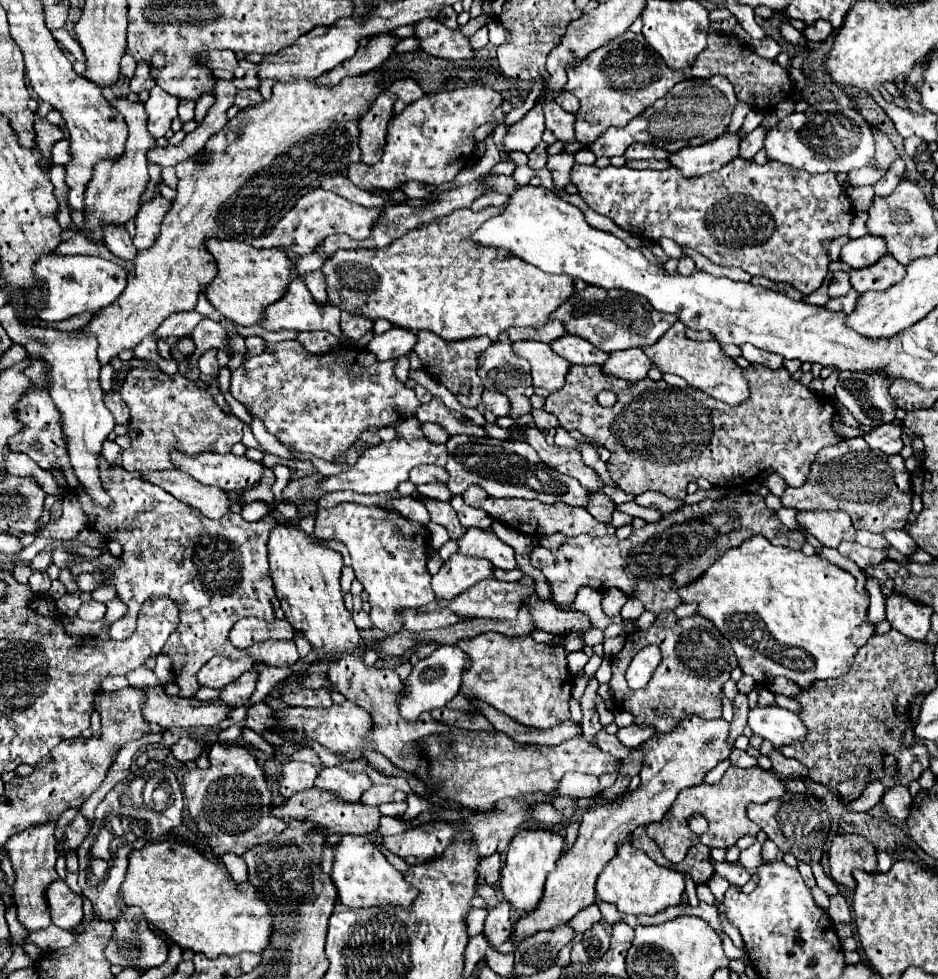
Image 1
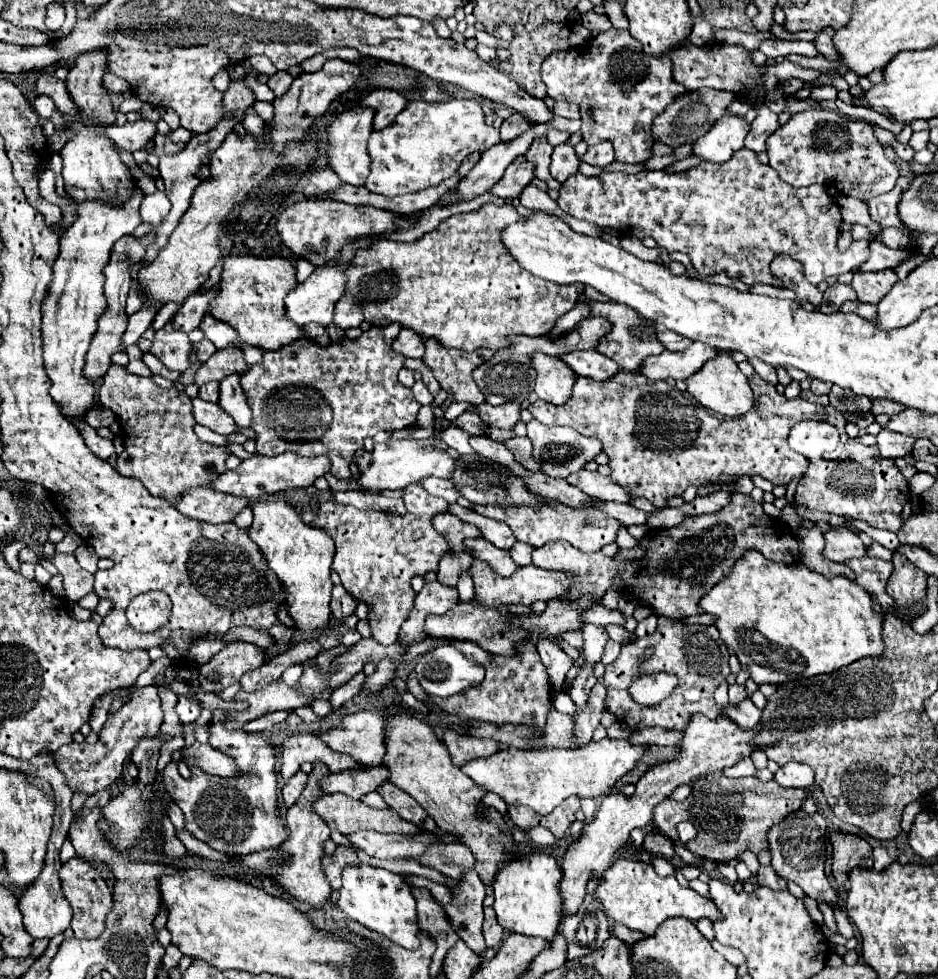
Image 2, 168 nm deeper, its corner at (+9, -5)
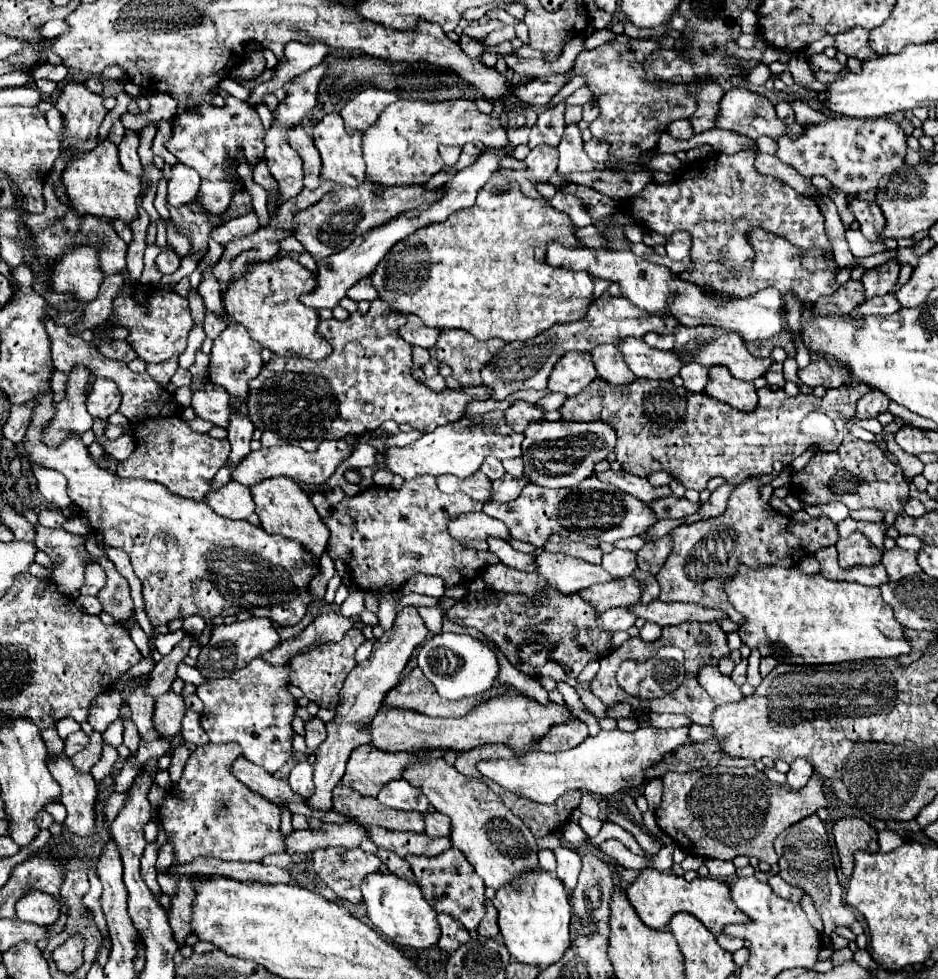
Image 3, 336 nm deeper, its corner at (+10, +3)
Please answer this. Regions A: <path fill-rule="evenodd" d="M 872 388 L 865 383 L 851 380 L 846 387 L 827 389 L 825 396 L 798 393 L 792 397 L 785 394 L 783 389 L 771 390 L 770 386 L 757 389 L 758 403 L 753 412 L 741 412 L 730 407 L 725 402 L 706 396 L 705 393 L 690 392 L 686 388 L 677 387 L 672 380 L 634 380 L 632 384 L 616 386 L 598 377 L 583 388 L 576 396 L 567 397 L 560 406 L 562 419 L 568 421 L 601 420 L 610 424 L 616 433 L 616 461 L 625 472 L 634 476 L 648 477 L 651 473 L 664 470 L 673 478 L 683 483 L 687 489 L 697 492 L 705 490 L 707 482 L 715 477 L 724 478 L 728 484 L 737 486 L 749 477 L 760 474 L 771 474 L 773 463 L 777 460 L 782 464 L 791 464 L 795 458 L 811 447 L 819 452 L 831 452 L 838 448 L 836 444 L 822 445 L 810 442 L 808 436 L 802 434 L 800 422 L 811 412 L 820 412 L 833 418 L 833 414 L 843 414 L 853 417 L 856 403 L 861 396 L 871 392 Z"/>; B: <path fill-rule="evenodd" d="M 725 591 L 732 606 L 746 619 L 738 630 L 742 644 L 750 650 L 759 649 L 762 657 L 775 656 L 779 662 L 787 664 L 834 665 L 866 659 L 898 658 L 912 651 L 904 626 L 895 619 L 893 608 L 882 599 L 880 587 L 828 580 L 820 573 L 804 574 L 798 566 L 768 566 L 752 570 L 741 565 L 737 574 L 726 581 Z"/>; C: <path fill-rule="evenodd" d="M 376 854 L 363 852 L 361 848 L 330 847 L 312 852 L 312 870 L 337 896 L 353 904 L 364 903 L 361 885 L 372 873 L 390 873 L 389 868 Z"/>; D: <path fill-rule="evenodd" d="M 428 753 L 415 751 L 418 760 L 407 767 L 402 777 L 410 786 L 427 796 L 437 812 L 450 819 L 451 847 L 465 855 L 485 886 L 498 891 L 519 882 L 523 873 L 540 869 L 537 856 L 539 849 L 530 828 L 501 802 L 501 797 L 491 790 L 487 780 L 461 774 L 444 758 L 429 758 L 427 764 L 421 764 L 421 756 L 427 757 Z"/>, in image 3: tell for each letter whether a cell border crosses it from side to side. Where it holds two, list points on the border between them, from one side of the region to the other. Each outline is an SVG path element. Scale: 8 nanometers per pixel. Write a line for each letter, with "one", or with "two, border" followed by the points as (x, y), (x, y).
A: one
B: one
C: one
D: one

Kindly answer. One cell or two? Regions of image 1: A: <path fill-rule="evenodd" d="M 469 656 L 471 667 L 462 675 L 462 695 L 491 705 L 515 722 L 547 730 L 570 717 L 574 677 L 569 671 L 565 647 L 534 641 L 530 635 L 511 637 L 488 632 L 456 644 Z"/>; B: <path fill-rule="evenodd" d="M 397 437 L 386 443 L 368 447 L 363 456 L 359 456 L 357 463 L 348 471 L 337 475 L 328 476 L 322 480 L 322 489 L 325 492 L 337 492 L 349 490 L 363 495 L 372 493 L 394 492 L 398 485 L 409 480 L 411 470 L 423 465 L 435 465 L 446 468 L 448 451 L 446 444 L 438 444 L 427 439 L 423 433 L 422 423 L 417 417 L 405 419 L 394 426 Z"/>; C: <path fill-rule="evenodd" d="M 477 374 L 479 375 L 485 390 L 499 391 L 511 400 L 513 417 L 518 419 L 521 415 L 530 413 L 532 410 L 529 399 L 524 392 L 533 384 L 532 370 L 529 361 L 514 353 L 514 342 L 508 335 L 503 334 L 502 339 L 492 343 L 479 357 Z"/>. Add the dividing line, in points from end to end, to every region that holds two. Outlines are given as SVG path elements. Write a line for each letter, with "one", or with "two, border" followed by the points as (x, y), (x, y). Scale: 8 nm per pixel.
A: one
B: one
C: one

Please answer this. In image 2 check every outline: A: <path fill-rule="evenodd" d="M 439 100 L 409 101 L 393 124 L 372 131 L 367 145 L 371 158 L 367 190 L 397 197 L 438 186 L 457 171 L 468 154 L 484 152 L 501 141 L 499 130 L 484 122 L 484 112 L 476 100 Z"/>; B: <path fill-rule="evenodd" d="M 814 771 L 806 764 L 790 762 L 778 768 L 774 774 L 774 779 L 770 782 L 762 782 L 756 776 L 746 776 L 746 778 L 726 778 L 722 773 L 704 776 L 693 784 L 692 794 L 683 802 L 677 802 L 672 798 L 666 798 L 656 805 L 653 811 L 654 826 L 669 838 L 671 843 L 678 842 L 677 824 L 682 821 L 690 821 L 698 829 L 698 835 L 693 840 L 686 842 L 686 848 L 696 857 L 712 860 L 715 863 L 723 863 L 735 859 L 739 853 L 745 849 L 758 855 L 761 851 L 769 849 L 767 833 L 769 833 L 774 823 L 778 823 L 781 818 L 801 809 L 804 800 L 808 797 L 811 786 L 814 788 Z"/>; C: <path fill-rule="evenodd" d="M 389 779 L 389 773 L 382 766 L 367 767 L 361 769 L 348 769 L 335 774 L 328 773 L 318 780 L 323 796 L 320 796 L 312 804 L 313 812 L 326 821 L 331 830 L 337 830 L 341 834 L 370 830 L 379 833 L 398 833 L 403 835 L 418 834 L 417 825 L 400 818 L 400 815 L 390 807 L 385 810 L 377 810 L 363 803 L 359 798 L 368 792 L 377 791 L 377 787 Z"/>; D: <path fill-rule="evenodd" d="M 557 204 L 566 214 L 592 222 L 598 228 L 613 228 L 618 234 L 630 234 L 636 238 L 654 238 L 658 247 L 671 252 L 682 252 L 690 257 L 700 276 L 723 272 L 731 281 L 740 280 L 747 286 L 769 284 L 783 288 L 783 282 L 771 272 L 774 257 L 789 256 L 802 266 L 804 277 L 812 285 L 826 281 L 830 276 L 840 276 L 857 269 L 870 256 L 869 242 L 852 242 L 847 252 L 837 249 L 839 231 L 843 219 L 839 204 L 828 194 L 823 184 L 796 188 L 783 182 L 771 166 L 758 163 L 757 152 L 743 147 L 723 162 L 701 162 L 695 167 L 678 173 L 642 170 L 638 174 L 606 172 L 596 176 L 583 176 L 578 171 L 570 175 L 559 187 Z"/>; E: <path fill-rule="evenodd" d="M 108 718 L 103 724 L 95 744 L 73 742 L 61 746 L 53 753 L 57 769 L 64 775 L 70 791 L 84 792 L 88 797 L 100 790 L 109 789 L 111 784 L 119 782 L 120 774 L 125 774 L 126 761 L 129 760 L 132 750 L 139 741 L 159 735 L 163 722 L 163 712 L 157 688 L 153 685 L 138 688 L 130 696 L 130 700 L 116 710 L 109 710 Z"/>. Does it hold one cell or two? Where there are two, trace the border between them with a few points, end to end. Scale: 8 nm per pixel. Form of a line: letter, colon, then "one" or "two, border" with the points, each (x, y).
A: one
B: two, border (773, 780), (775, 779), (783, 787), (804, 788), (807, 790)
C: two, border (323, 794), (338, 792), (358, 799)
D: one
E: one

